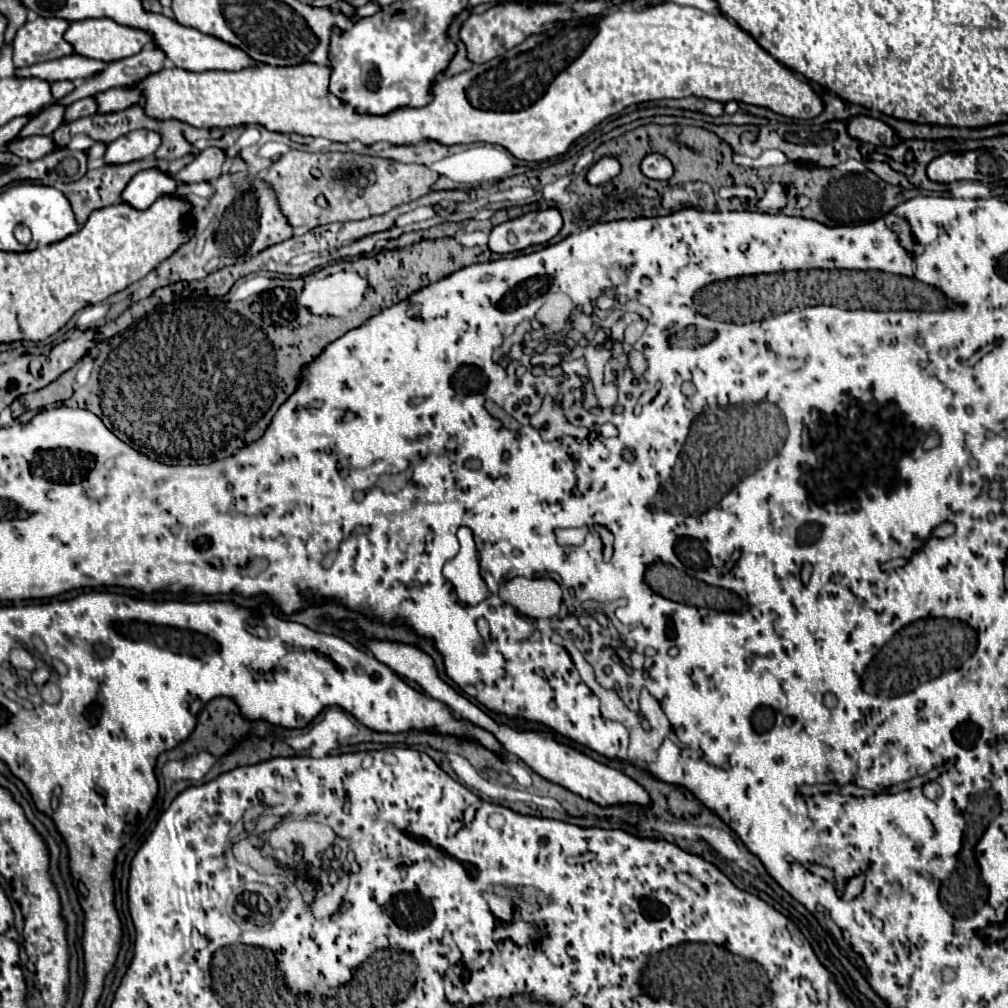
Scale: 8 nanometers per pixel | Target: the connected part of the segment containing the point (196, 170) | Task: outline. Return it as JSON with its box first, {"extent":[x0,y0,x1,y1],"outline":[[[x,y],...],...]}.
{"extent":[170,148,226,184],"outline":[[[206,148],[188,166],[184,166],[180,172],[170,176],[176,182],[184,182],[184,184],[210,182],[220,176],[224,160],[226,160],[226,154],[220,148]]]}

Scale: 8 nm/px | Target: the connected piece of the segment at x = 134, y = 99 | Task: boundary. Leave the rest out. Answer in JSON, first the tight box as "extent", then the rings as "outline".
{"extent":[94,88,142,114],"outline":[[[110,88],[106,92],[98,92],[94,96],[98,112],[96,114],[112,114],[112,112],[120,112],[126,110],[134,104],[140,104],[142,96],[128,90],[128,88]]]}

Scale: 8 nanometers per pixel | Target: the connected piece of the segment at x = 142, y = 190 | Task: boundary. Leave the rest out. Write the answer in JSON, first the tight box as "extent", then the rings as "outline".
{"extent":[122,168,176,210],"outline":[[[150,168],[144,172],[138,172],[130,184],[122,192],[122,202],[136,210],[146,210],[150,208],[158,198],[162,196],[172,196],[176,190],[176,182],[160,172],[158,168]]]}

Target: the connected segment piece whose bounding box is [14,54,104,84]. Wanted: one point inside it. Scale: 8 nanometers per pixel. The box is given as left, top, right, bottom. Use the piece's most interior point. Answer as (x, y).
(73, 67)

